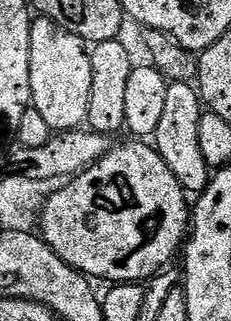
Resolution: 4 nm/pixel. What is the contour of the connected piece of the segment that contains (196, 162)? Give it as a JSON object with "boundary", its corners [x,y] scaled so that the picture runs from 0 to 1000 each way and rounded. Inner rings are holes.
{"boundary":[[[732,255],[719,274],[719,312],[701,324],[701,361],[667,421],[675,470],[719,498],[719,523],[753,536],[753,561],[788,573],[818,607],[861,611],[896,586],[909,523],[874,461],[857,452],[857,374],[874,352],[874,308],[853,271],[827,255]]]}

